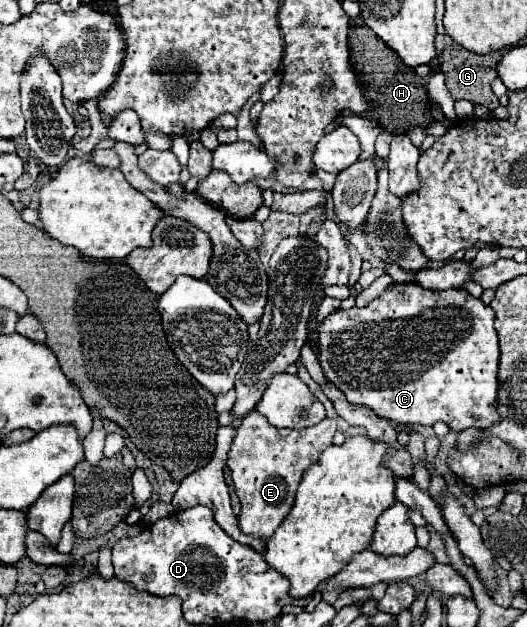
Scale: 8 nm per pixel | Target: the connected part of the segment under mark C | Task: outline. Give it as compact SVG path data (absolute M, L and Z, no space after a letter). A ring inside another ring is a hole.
M394 283L378 299L374 299L370 305L366 305L362 309L360 307L352 307L346 311L338 309L318 325L318 363L322 365L324 377L330 383L334 383L340 391L344 391L348 401L352 401L356 405L366 405L372 411L376 411L376 415L390 419L398 425L434 425L438 421L444 421L452 431L462 431L466 427L478 427L478 429L490 427L492 421L498 419L498 413L496 413L498 357L500 357L500 349L498 349L498 337L494 331L494 311L490 305L484 305L482 299L472 297L466 289L436 291L436 289L426 289L418 283ZM378 359L380 359L378 365L382 365L382 369L378 373L372 373L370 363L374 363Z

